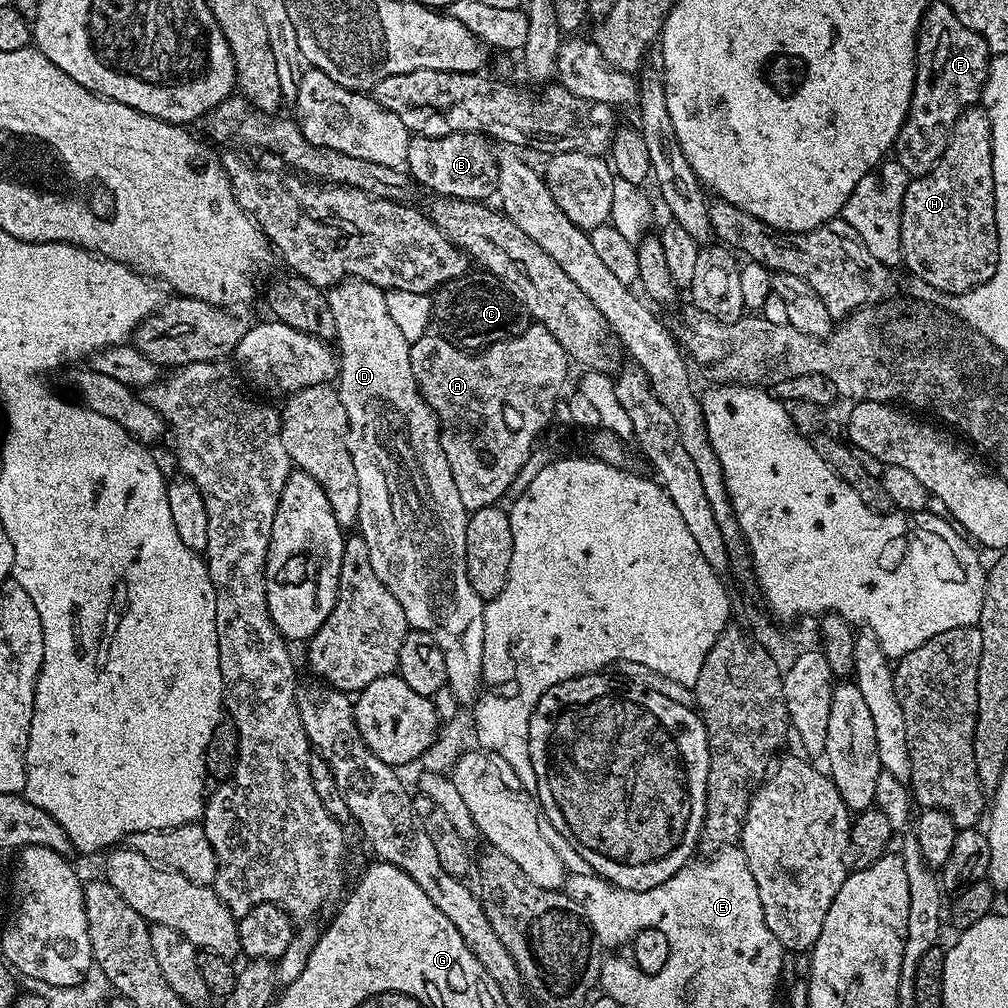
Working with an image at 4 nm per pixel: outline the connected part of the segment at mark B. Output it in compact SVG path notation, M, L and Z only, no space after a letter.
M452 132L449 136L412 136L406 171L413 181L429 188L429 193L438 196L448 196L451 200L487 201L488 195L496 192L496 161L488 149L489 141L483 135L474 132Z

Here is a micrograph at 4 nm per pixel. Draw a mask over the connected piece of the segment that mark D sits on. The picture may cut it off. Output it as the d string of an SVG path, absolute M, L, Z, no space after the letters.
M345 278L339 284L333 284L326 292L336 327L334 344L338 349L339 359L338 391L342 405L346 408L346 417L349 419L347 438L349 457L353 460L354 472L357 474L360 503L358 506L358 534L366 542L366 550L370 550L370 566L374 566L374 574L378 574L382 586L386 586L386 590L390 594L394 594L394 598L398 598L398 606L402 606L402 610L406 614L409 629L430 634L430 638L434 638L434 642L438 642L438 646L442 650L442 658L446 658L446 678L448 679L446 686L452 691L454 698L458 698L458 702L462 706L468 706L479 697L482 691L484 678L482 638L484 637L484 606L486 603L474 590L474 586L470 586L470 578L466 574L466 526L470 514L462 506L462 498L458 498L458 486L454 486L454 474L450 474L450 462L446 462L446 454L442 450L438 418L432 407L424 400L424 395L420 393L420 387L414 378L414 366L410 366L412 345L402 335L402 330L398 330L398 325L390 318L390 314L386 310L384 294L385 289L355 278Z

